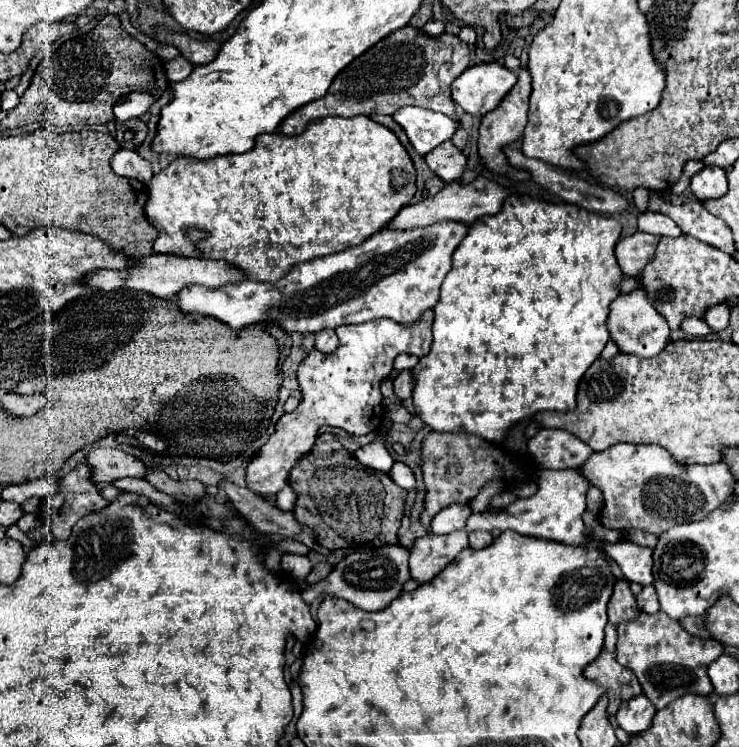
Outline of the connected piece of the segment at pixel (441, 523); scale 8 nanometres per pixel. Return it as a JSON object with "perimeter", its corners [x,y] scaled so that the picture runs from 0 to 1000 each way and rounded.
{"perimeter":[[[602,677],[586,696],[583,696],[583,712],[589,715],[610,715],[616,710],[627,710],[632,693],[637,688],[635,677]]]}

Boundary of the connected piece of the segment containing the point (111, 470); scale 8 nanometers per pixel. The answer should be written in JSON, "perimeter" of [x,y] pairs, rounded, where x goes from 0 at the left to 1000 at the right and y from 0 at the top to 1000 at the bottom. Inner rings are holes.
{"perimeter":[[[129,600],[118,610],[118,621],[126,627],[126,643],[131,648],[147,648],[153,643],[177,637],[177,640],[196,640],[202,627],[180,613],[177,608],[166,602],[150,602],[150,600]]]}

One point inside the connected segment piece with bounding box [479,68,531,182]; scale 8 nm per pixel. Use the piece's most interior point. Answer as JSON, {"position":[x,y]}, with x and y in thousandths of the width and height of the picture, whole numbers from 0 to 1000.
{"position":[685,165]}

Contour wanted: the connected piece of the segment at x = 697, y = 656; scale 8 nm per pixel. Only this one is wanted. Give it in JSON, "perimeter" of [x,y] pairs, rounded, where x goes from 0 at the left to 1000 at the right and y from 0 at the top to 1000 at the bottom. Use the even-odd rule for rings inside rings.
{"perimeter":[[[867,819],[862,830],[838,835],[835,849],[835,886],[859,900],[870,929],[889,950],[900,948],[924,929],[959,932],[965,926],[962,910],[957,908],[957,892],[978,876],[976,859],[935,851],[919,833],[903,827],[897,819]]]}

